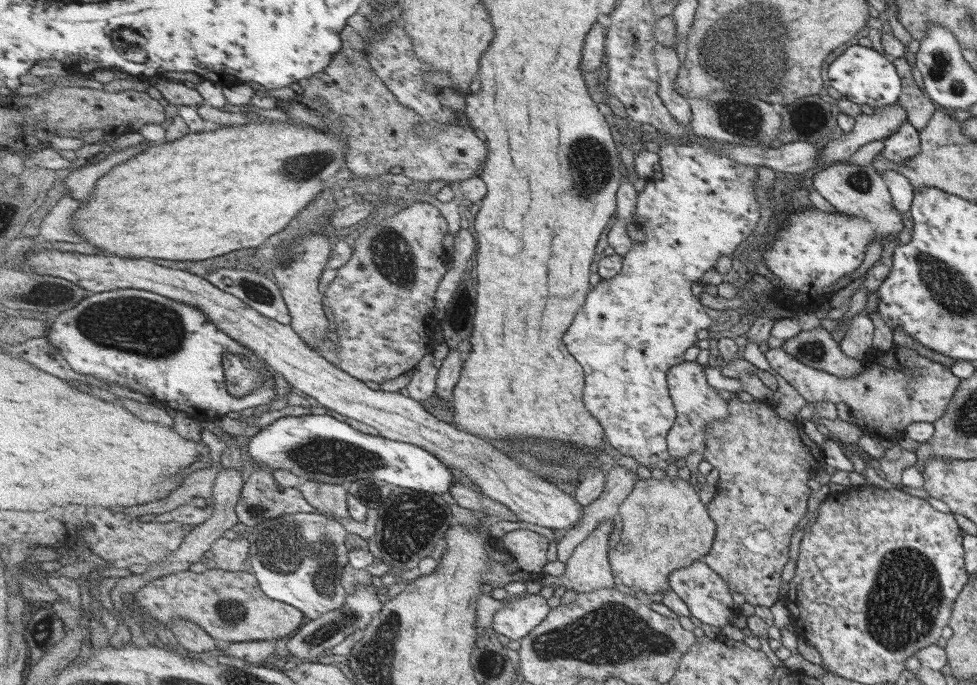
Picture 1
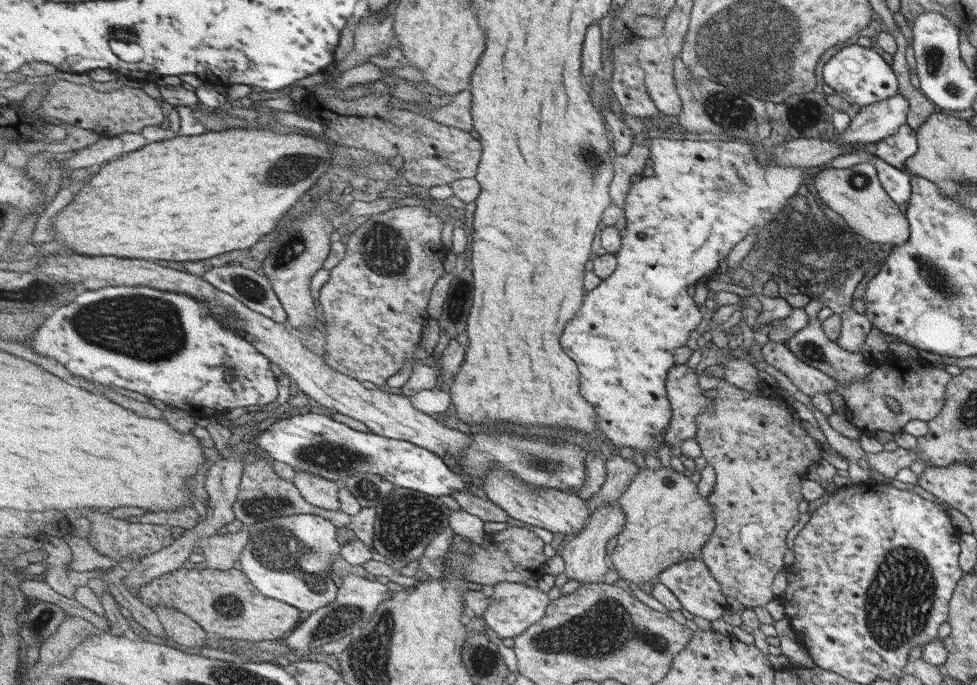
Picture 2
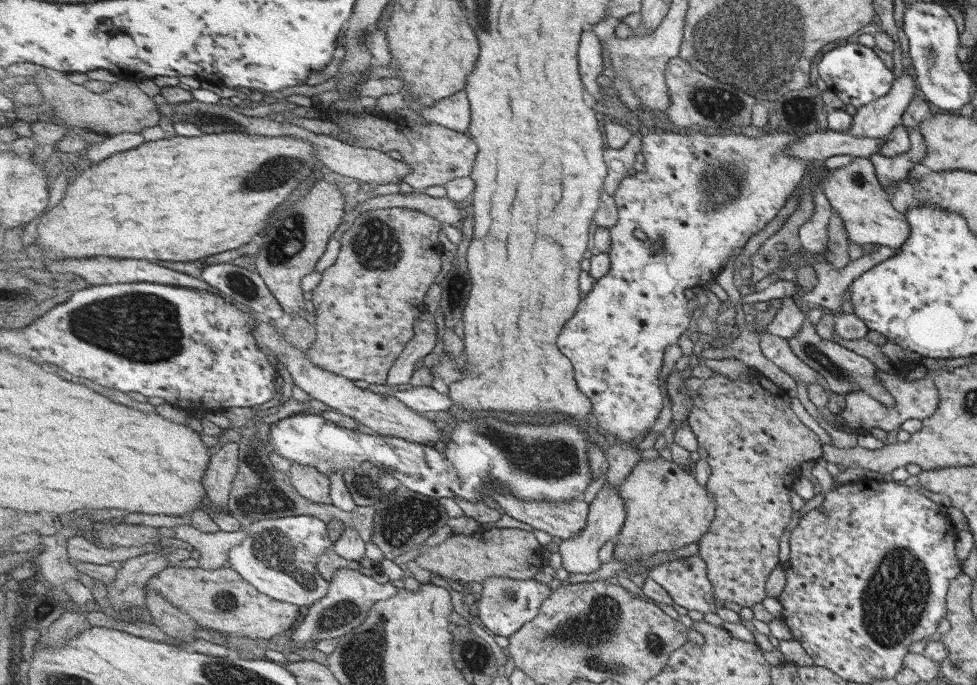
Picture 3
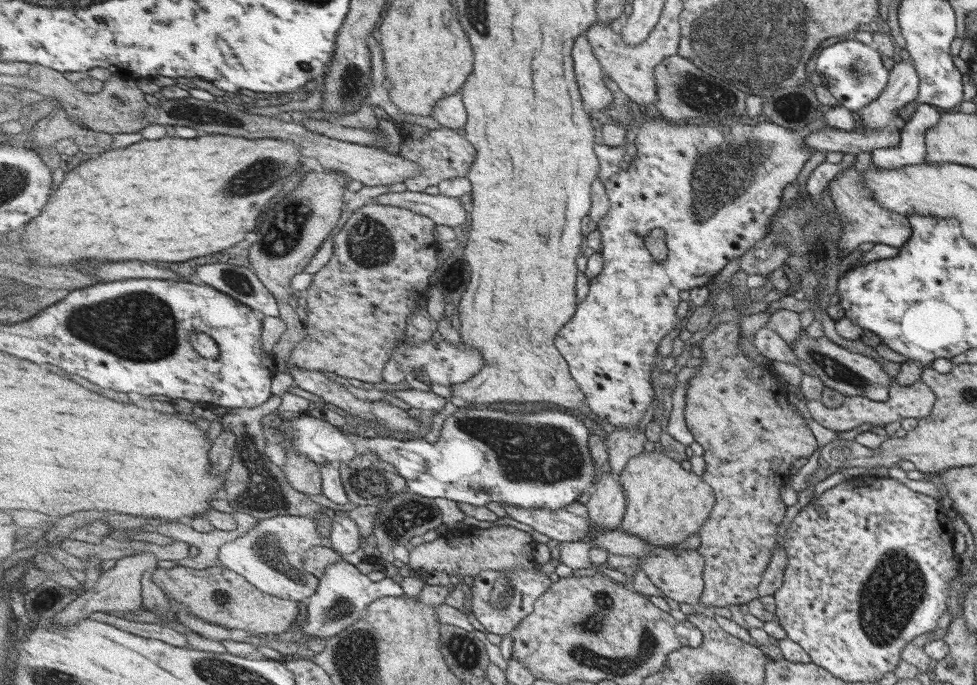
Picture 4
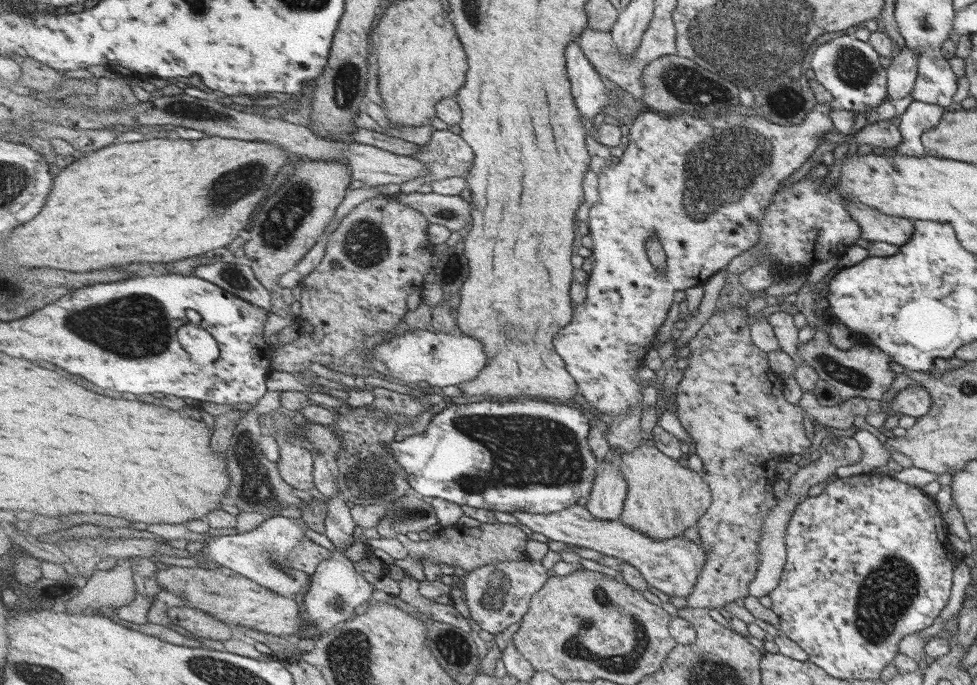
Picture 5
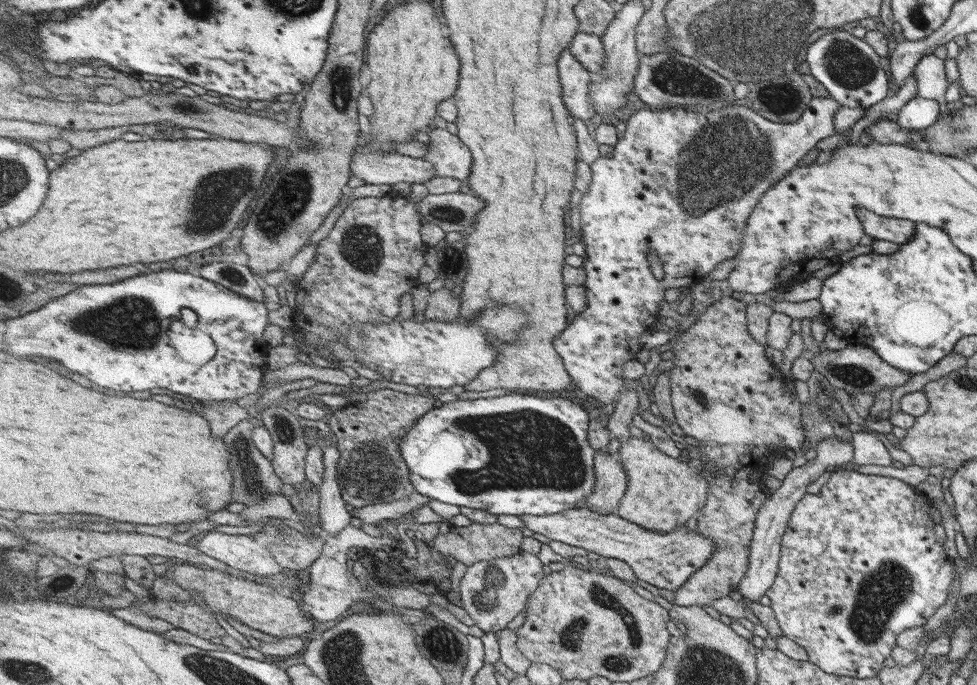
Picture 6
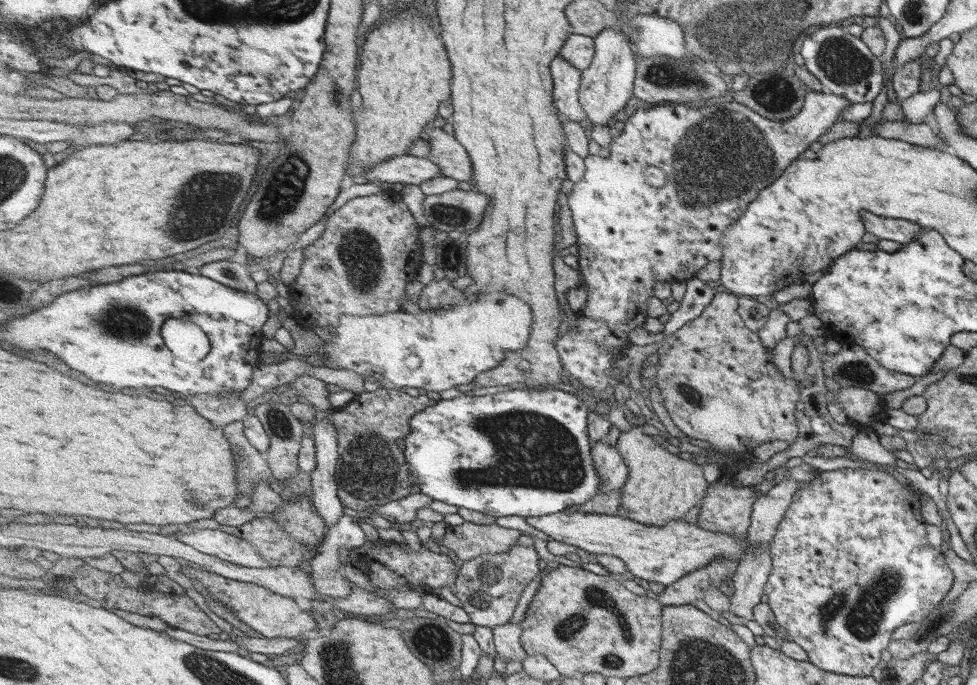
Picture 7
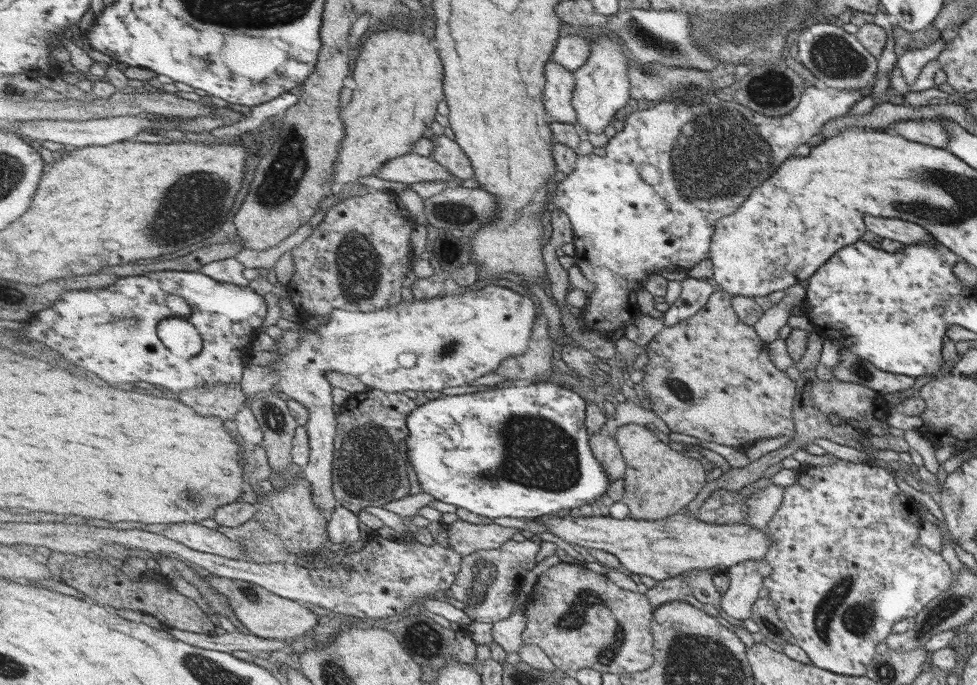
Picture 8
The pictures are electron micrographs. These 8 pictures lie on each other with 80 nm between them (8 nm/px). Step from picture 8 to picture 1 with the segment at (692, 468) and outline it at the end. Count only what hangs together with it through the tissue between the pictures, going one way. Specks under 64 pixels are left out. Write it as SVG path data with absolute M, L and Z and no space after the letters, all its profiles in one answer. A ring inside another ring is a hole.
M675 477L663 479L641 479L637 481L633 492L620 506L622 517L622 534L619 543L608 552L614 575L622 580L626 586L635 586L645 594L661 594L664 590L670 590L668 577L674 570L685 568L692 562L701 560L707 556L712 542L715 540L715 525L710 514L707 514L705 506L697 500L697 492L687 484L687 481Z

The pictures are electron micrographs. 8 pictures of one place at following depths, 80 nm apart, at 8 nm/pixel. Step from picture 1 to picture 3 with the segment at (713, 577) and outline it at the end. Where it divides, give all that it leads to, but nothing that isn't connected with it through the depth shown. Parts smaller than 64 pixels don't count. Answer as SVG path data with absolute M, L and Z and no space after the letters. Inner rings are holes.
M700 554L652 566L647 569L647 575L667 592L673 603L685 608L687 611L695 610L703 614L711 611L714 612L714 609L717 607L712 583L709 582L707 577L707 564L700 557Z

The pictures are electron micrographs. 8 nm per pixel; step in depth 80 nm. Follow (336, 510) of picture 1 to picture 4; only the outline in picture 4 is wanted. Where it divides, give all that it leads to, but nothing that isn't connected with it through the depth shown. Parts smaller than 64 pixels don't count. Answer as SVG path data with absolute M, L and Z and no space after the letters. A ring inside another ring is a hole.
M287 447L287 464L282 467L288 481L305 494L324 494L321 466L304 454Z

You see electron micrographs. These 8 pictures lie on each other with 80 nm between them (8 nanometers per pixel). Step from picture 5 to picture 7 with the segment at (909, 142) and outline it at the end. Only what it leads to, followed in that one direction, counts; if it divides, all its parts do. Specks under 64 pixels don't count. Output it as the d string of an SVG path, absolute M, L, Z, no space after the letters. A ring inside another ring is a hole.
M936 90L918 91L900 102L902 120L905 123L929 123L934 106L938 103L940 93Z

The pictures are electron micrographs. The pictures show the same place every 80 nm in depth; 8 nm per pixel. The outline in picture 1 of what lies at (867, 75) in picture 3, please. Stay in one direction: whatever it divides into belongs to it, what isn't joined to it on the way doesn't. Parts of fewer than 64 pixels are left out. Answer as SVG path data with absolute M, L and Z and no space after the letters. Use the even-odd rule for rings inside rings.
M851 45L834 58L827 67L829 86L855 104L870 107L885 106L896 102L900 93L900 78L893 63L870 46Z

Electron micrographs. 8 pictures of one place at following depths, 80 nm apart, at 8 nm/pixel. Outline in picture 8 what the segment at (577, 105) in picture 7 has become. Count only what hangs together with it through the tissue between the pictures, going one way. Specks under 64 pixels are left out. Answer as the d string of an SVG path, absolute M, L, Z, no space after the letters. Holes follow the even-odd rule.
M549 60L547 72L548 84L544 92L544 103L550 116L556 122L576 124L578 112L573 106L573 95L576 87L574 71L565 68L557 61Z

